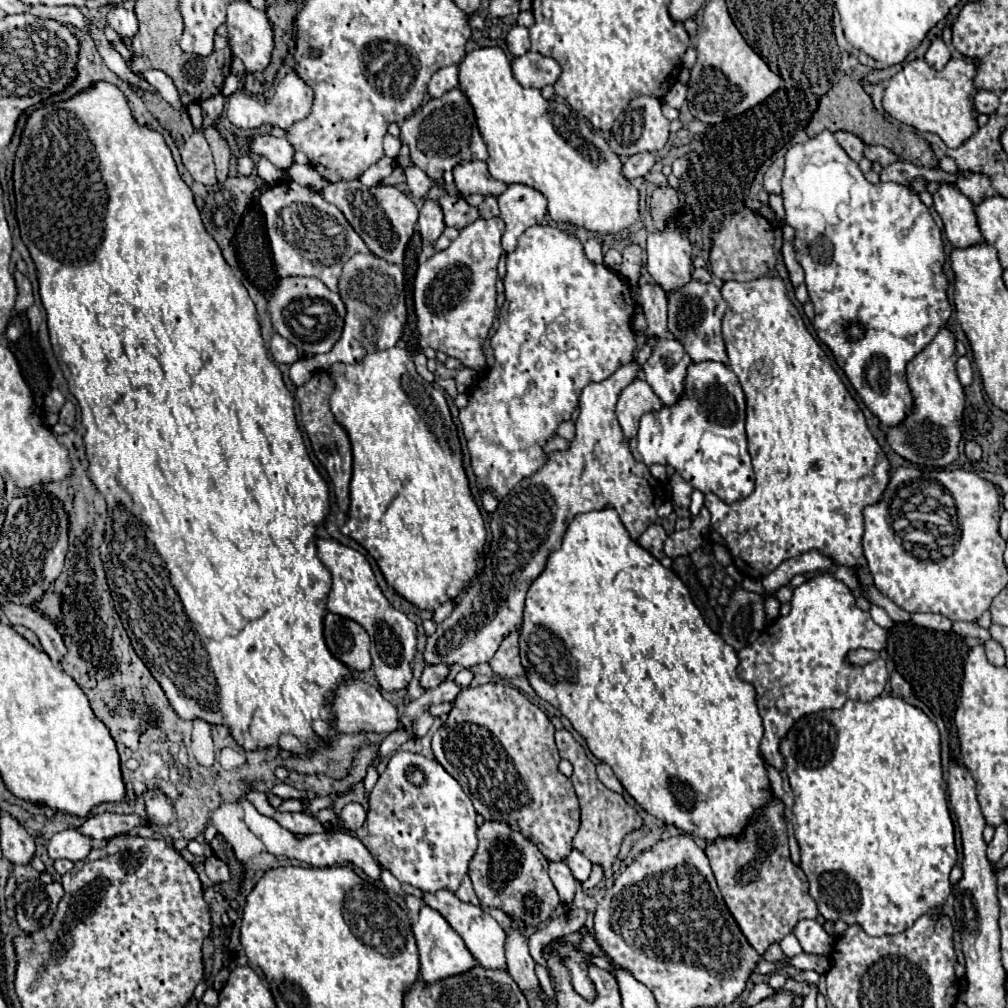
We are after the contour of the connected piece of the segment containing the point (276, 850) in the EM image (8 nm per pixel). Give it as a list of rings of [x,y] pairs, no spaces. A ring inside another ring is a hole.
[[[240,798],[238,804],[244,810],[244,822],[246,822],[246,826],[262,840],[262,844],[266,846],[266,850],[270,854],[274,854],[274,856],[286,856],[286,858],[296,858],[296,860],[302,860],[302,862],[306,862],[310,866],[318,866],[318,868],[326,868],[326,866],[336,866],[336,864],[348,862],[348,864],[358,866],[368,878],[380,880],[380,864],[376,864],[376,860],[372,858],[372,854],[368,852],[368,848],[358,838],[352,838],[352,836],[342,834],[342,832],[308,834],[308,836],[298,838],[296,834],[292,834],[286,828],[282,828],[276,820],[272,820],[268,816],[262,816],[246,798]]]

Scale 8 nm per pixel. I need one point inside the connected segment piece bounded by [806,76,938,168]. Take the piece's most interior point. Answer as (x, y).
(846, 106)

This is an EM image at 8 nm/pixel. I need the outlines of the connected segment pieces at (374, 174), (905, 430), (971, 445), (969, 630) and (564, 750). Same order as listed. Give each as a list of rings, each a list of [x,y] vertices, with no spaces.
[[[384,156],[380,162],[376,162],[374,166],[370,166],[362,176],[360,176],[360,182],[366,184],[366,186],[376,186],[380,184],[386,176],[390,176],[394,170],[394,160]]]
[[[940,328],[934,340],[906,366],[908,386],[914,396],[914,410],[902,424],[888,430],[888,442],[894,452],[920,468],[946,468],[958,460],[958,442],[962,440],[960,420],[966,398],[956,376],[956,360],[954,334],[948,328]]]
[[[966,440],[964,454],[966,454],[966,458],[968,458],[970,462],[980,462],[980,458],[982,458],[982,448],[980,448],[978,442],[974,442],[974,440]]]
[[[954,622],[954,624],[952,624],[952,632],[960,634],[960,636],[976,636],[976,638],[980,638],[982,642],[992,638],[990,632],[984,630],[984,628],[980,628],[976,622]]]
[[[558,730],[556,732],[556,744],[558,744],[560,756],[570,760],[572,766],[574,766],[574,772],[572,772],[570,780],[572,780],[572,786],[576,790],[578,802],[580,802],[580,828],[574,836],[572,846],[576,850],[580,850],[592,864],[600,864],[604,870],[608,870],[618,858],[624,836],[642,828],[644,820],[638,814],[638,810],[624,800],[622,794],[616,794],[616,792],[608,790],[598,780],[594,762],[586,756],[584,748],[574,740],[574,736],[568,730]]]

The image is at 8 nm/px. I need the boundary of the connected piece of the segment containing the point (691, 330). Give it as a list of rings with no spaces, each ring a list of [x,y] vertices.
[[[690,280],[688,284],[672,290],[666,294],[668,298],[668,330],[680,340],[686,354],[694,362],[714,360],[726,364],[726,348],[722,340],[722,316],[726,312],[726,302],[720,294],[720,288],[716,288],[712,282],[704,284],[698,280]]]

